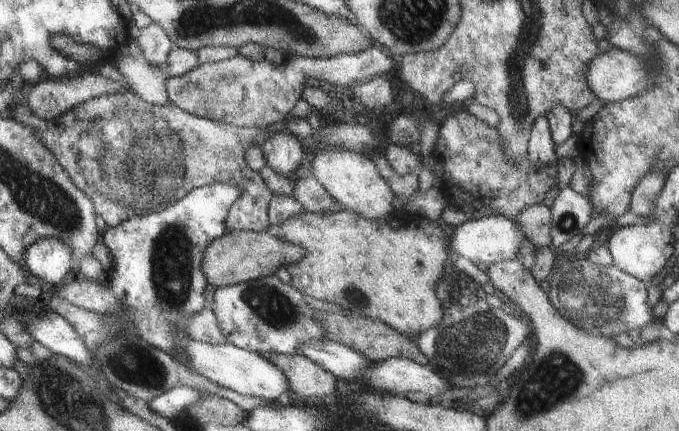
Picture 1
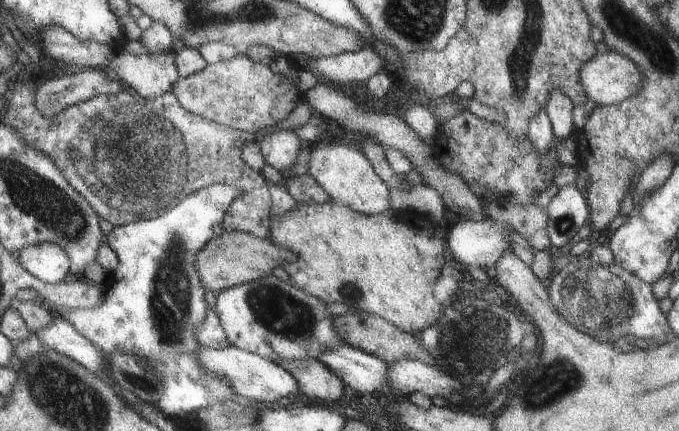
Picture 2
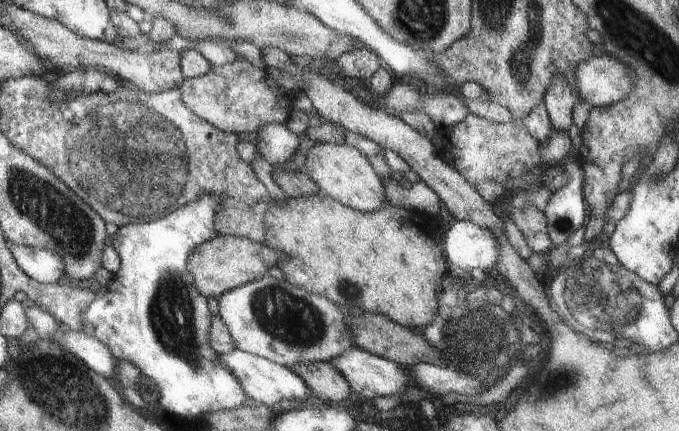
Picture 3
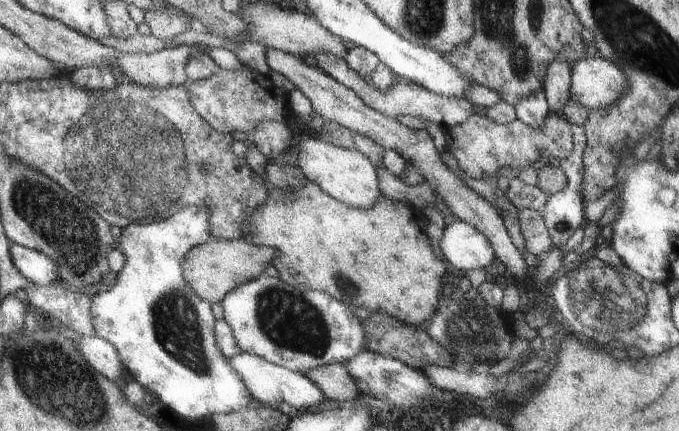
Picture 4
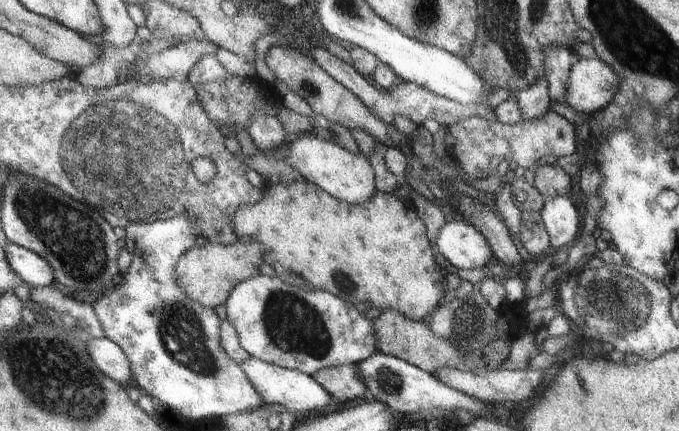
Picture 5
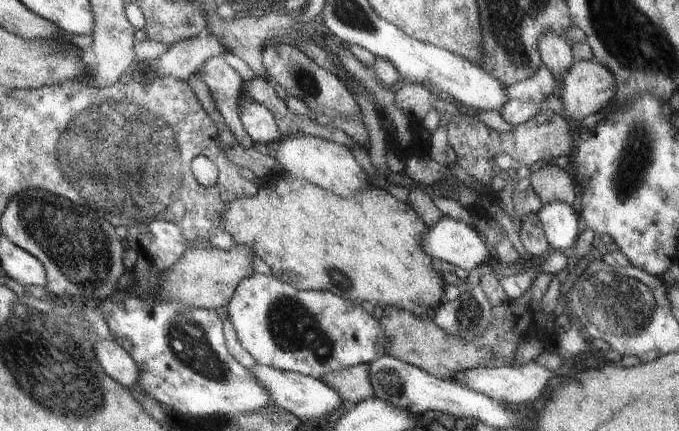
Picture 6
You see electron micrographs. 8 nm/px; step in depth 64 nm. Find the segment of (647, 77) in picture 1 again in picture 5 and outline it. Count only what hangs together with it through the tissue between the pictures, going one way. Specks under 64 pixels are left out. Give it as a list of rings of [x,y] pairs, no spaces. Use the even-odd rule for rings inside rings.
[[[575,58],[567,78],[563,104],[579,114],[593,116],[599,110],[605,110],[617,92],[619,78],[609,64],[603,60]]]

